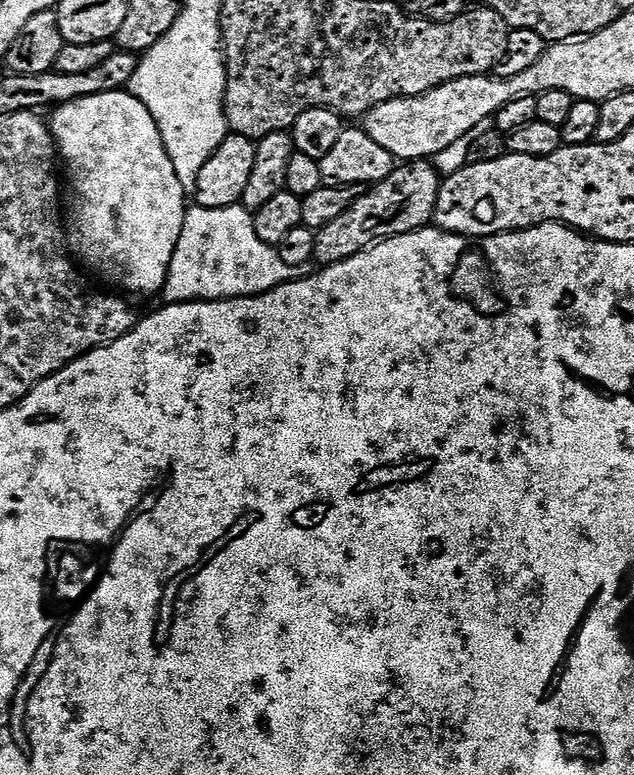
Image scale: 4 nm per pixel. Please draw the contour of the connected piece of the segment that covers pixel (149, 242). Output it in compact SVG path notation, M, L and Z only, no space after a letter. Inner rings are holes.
M125 90L122 92L94 94L90 98L78 98L74 102L66 102L59 105L52 114L53 116L50 116L50 127L52 136L56 139L58 156L62 161L63 167L64 164L68 167L68 180L72 183L72 196L76 199L77 206L80 207L80 212L72 212L69 216L67 213L66 216L71 230L67 235L66 243L71 255L82 264L83 262L89 264L94 271L101 272L104 276L109 276L118 287L125 288L125 290L120 289L125 293L137 292L140 296L152 296L155 292L156 295L163 293L164 283L170 270L170 262L174 258L174 250L178 246L178 238L182 234L184 213L186 211L186 203L184 204L186 193L182 182L178 182L178 174L174 174L174 162L170 162L170 154L166 154L164 143L162 142L162 134L150 114L150 110L138 97L132 95L131 91Z

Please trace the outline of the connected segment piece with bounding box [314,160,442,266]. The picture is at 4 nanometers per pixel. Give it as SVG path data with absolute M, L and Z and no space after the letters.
M414 160L401 163L382 182L365 190L346 214L318 229L314 242L315 263L320 266L337 264L381 240L429 227L436 215L441 183L442 176L432 162Z

